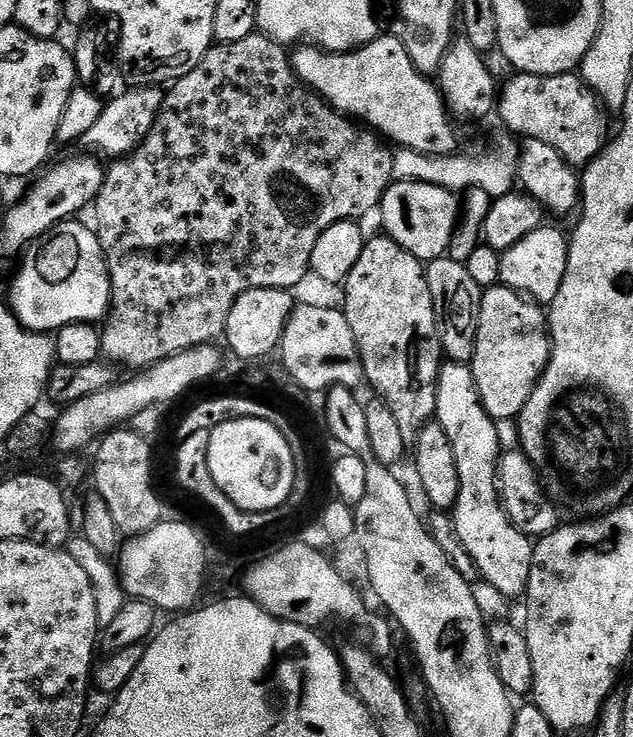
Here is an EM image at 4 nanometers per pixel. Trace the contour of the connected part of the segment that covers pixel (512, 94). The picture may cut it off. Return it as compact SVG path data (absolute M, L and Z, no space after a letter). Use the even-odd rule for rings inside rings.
M525 72L512 76L503 85L498 96L498 116L500 112L510 131L554 146L554 150L573 166L586 166L604 147L609 135L599 99L601 97L576 72L557 76L535 76Z

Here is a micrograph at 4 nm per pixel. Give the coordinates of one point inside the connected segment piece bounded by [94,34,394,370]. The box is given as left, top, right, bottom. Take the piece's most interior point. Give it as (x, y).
(245, 168)

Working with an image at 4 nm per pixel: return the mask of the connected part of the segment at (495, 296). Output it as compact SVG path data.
M488 286L480 297L480 324L470 367L480 401L492 419L516 420L552 355L550 328L541 305L512 288Z

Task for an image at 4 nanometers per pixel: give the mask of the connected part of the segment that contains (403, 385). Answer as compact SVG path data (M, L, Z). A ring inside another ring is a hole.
M380 234L377 240L369 239L365 243L362 258L354 262L354 270L350 270L343 288L342 311L360 347L367 383L372 383L375 395L390 406L392 417L398 422L401 441L408 446L415 445L424 425L436 414L436 383L442 363L442 341L438 335L438 321L428 289L425 265L410 255L401 244Z

